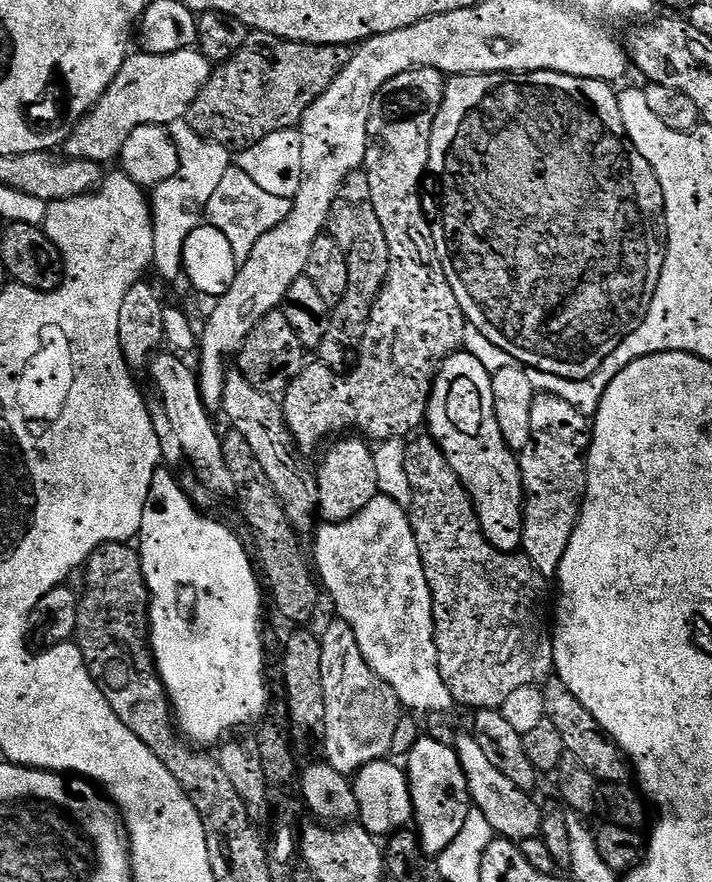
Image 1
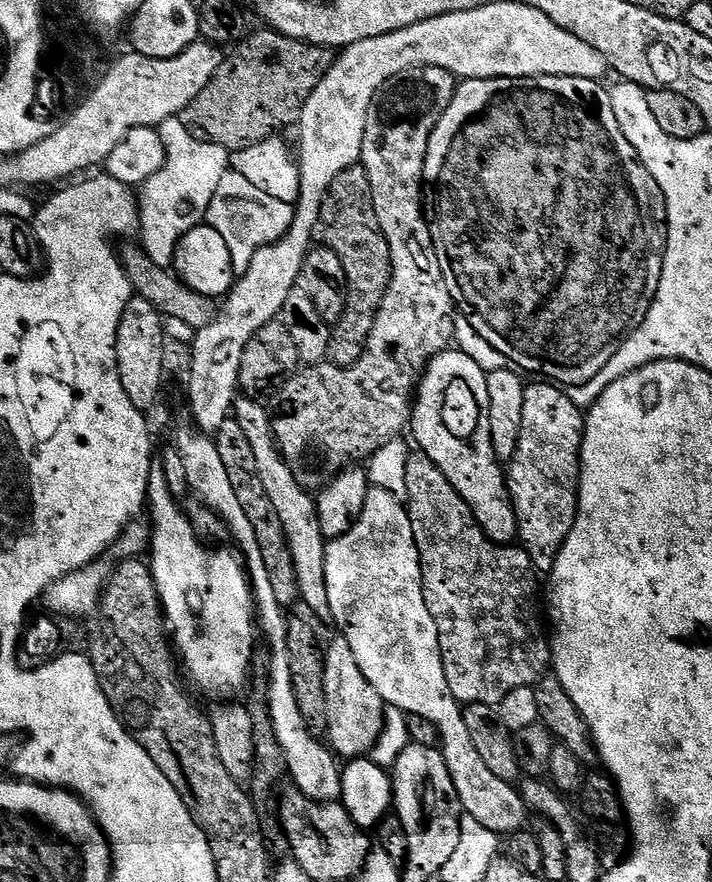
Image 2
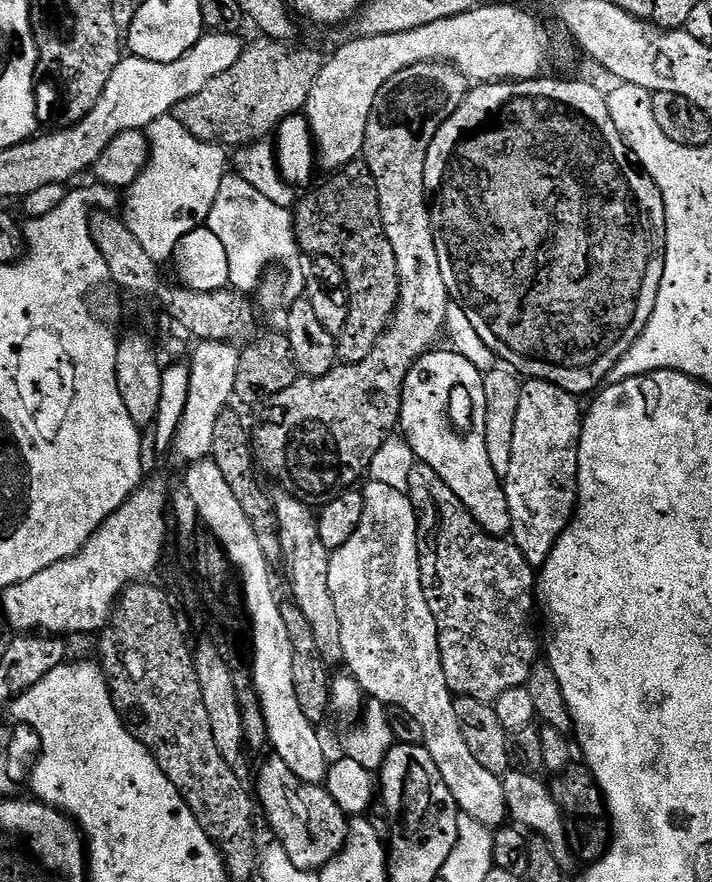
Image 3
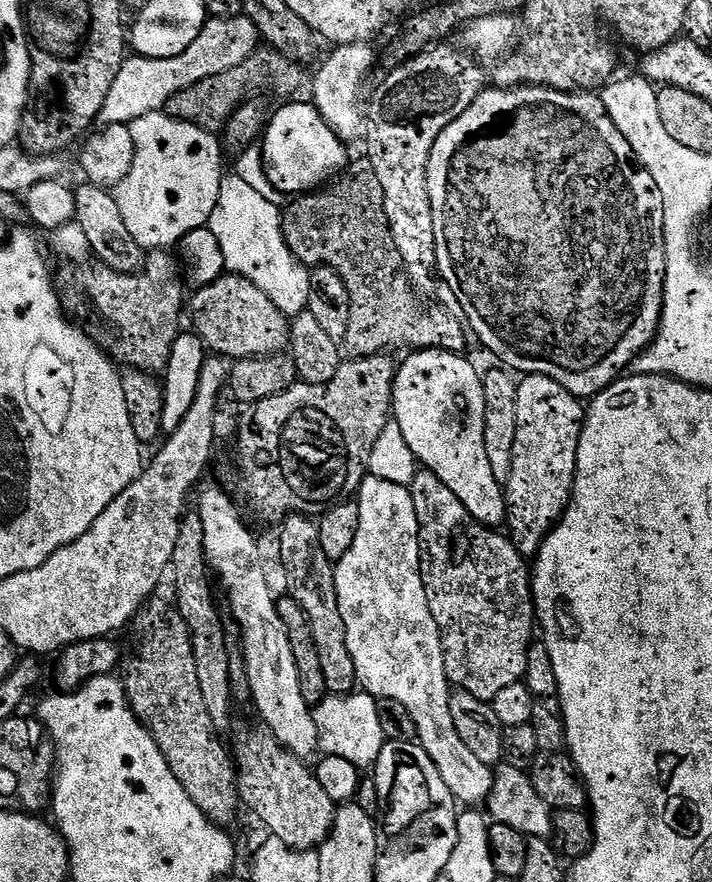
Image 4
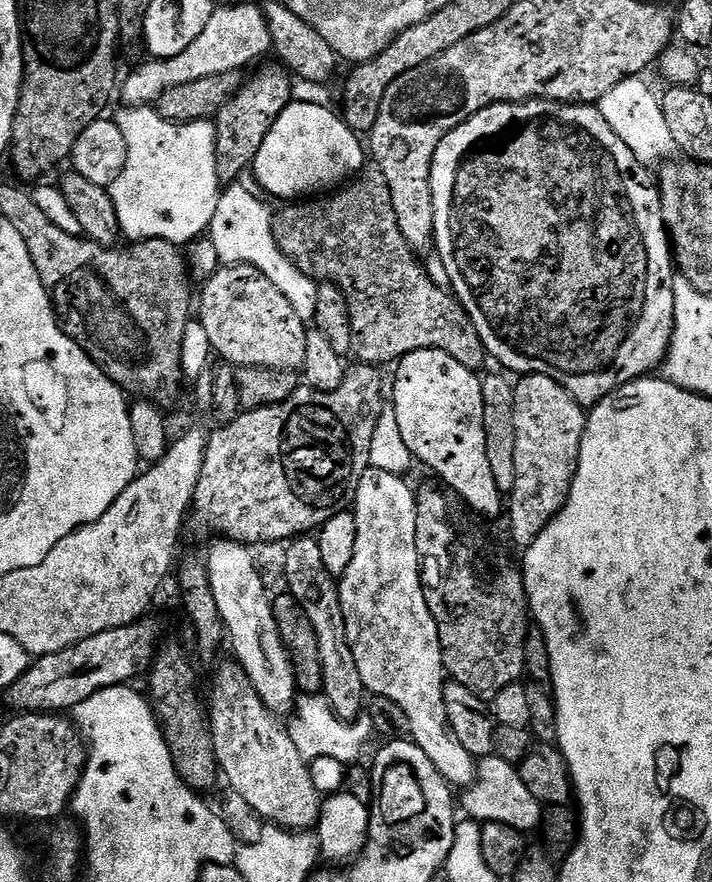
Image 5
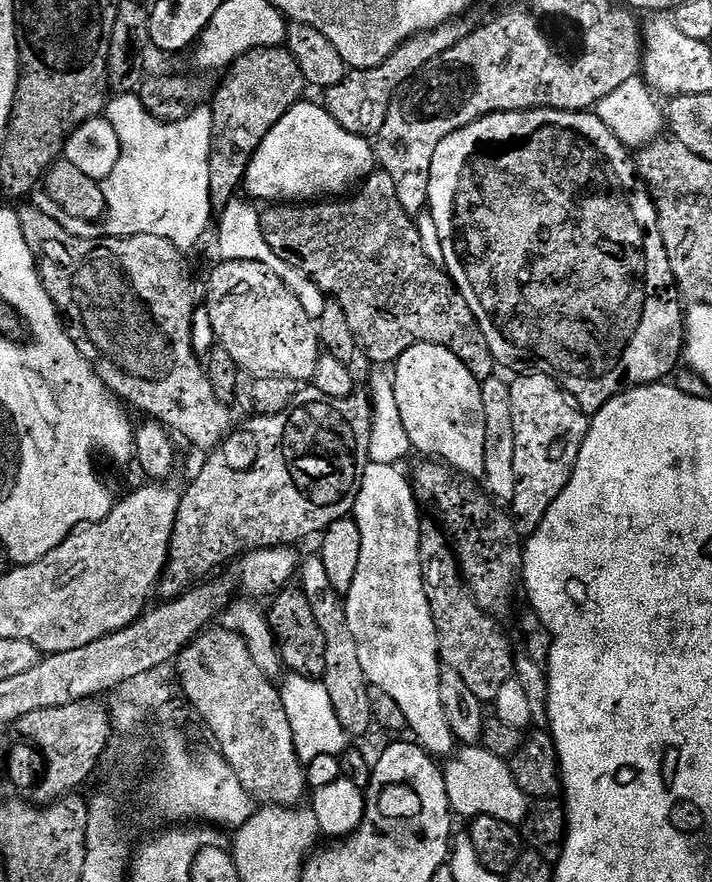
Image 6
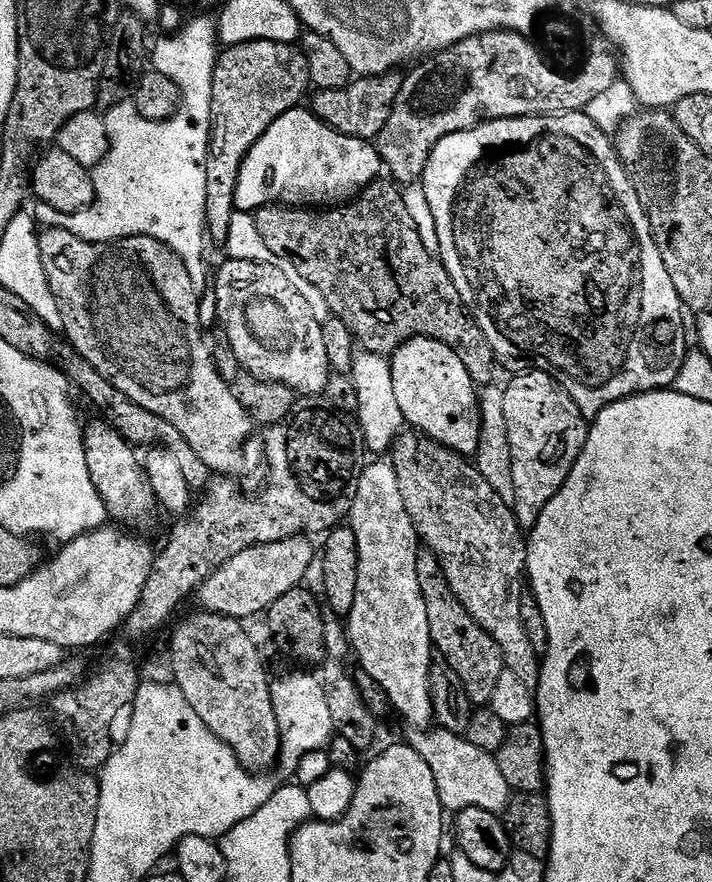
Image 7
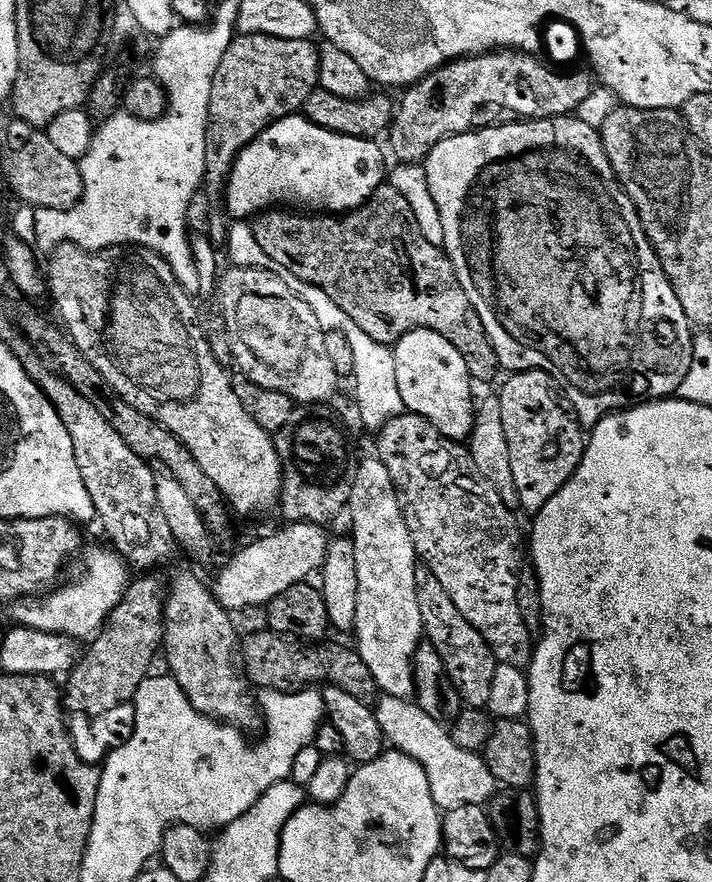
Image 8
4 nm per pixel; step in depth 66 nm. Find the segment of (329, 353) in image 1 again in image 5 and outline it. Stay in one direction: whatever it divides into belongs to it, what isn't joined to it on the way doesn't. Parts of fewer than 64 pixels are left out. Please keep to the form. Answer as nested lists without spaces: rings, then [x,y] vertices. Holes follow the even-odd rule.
[[[374,162],[365,163],[343,187],[328,195],[307,202],[285,203],[281,207],[284,209],[273,215],[272,229],[282,254],[286,254],[286,258],[290,258],[302,274],[317,282],[336,284],[342,294],[346,294],[352,327],[351,355],[356,356],[361,364],[379,362],[391,365],[414,350],[437,348],[462,362],[462,366],[480,370],[486,361],[486,353],[478,330],[455,295],[447,287],[439,288],[428,277],[427,270],[416,261],[417,253],[408,247],[406,238],[402,238],[402,230],[398,230],[398,218],[390,202],[390,190],[380,167]]]

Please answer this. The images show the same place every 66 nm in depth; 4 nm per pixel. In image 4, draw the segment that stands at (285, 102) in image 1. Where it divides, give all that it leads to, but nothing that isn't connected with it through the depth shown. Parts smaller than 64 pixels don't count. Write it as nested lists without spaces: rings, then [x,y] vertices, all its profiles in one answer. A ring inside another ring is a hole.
[[[261,46],[256,49],[246,62],[238,62],[231,70],[222,70],[222,74],[214,74],[214,78],[202,78],[202,82],[194,82],[194,86],[186,86],[186,90],[178,90],[174,98],[170,98],[166,114],[175,120],[193,124],[213,134],[219,133],[231,116],[243,104],[249,103],[259,92],[273,92],[280,98],[292,98],[304,84],[305,69],[296,61],[278,54],[270,47]]]

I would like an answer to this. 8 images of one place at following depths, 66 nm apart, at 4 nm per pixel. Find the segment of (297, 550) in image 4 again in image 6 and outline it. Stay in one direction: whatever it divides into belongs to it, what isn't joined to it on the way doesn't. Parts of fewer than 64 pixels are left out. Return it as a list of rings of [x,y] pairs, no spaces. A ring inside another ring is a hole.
[[[312,554],[309,560],[300,560],[298,564],[298,587],[300,591],[310,598],[310,608],[314,610],[314,618],[322,629],[322,635],[326,638],[326,670],[322,677],[322,683],[326,686],[326,694],[330,694],[330,706],[334,706],[334,714],[338,714],[338,722],[342,722],[342,730],[348,732],[349,737],[364,736],[368,731],[373,731],[372,703],[370,702],[370,687],[366,674],[362,670],[362,662],[358,662],[358,646],[354,642],[354,634],[350,634],[350,622],[346,618],[344,609],[345,597],[334,586],[330,586],[330,577],[326,575],[326,566],[322,566],[319,555]]]

